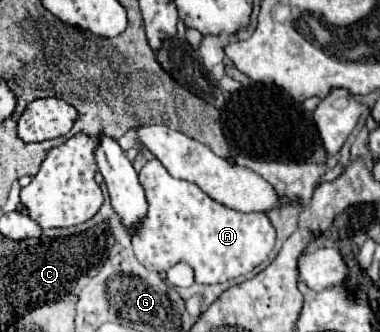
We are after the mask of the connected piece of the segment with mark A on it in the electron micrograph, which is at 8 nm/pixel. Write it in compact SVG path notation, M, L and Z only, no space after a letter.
M156 158L146 162L138 176L146 192L148 212L136 234L132 234L132 246L136 258L148 270L166 272L174 264L186 262L194 272L196 284L228 282L254 270L274 248L274 226L264 212L242 214L230 210L204 194L196 184L174 180Z

